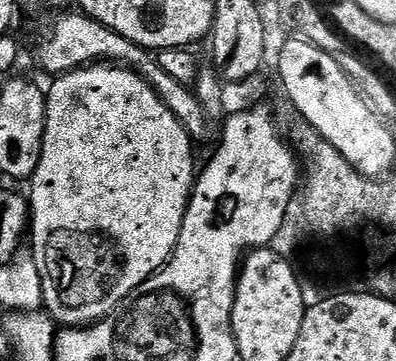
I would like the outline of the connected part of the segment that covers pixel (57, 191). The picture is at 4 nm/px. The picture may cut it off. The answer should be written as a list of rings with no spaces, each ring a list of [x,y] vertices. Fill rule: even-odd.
[[[92,63],[82,69],[73,69],[54,78],[47,95],[47,126],[41,151],[41,163],[37,163],[37,171],[29,179],[29,245],[30,256],[35,259],[35,266],[41,275],[43,288],[42,308],[55,318],[63,327],[82,327],[94,325],[102,317],[108,317],[117,306],[131,296],[151,278],[158,269],[162,269],[171,259],[171,252],[179,238],[179,232],[185,219],[187,204],[191,202],[191,194],[195,187],[197,165],[195,169],[195,149],[191,136],[177,123],[177,115],[165,107],[165,103],[157,95],[157,91],[146,77],[118,63]]]

